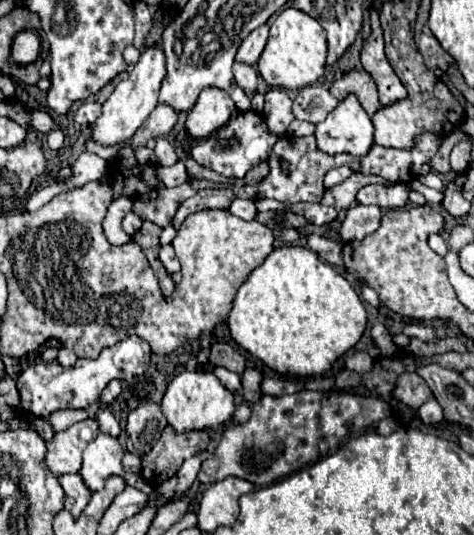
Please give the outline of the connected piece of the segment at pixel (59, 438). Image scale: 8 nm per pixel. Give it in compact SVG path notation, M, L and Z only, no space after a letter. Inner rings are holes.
M85 419L61 433L55 433L55 437L47 443L45 457L51 473L57 477L65 473L79 473L81 453L97 435L99 427L95 419Z

